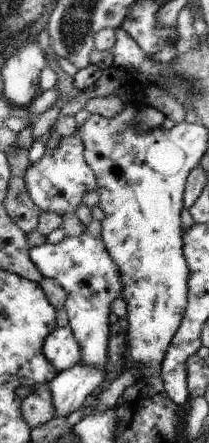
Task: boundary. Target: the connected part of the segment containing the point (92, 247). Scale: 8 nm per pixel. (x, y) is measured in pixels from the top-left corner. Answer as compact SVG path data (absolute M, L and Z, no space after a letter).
M84 230L78 236L66 236L58 244L48 244L45 241L40 246L32 247L29 249L29 256L43 278L55 280L67 293L64 305L68 325L81 345L79 364L103 370L107 362L109 330L112 330L109 322L111 302L123 293L119 268L113 262L103 239L94 238Z

